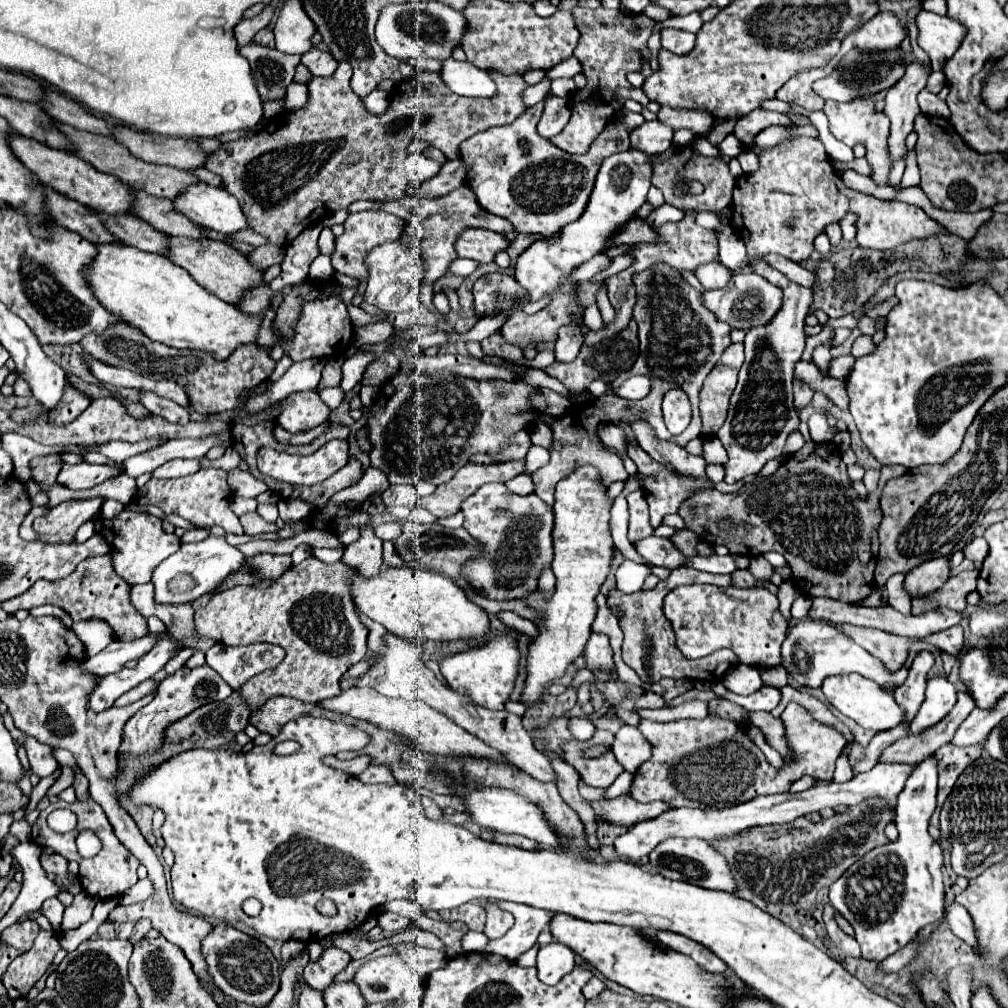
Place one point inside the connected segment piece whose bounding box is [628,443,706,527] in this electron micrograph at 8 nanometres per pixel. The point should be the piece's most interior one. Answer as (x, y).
(664, 493)

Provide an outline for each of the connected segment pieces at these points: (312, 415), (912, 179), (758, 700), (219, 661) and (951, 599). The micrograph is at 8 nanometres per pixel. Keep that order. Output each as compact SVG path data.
M298 391L288 395L282 403L282 415L278 415L278 423L286 431L306 431L320 423L324 423L330 415L330 409L322 403L316 391Z
M914 151L908 155L906 159L906 171L902 177L902 185L900 187L914 187L920 183L920 172L917 161L914 161Z
M760 687L758 691L750 693L750 695L736 695L736 693L728 693L728 697L742 705L746 711L772 711L778 701L780 701L780 693L776 687Z
M216 643L206 651L206 663L220 673L220 677L236 691L250 677L274 669L282 663L284 649L270 643L252 643L228 647Z
M962 571L954 577L950 577L942 589L928 593L924 597L914 597L912 599L912 613L922 615L926 611L932 611L936 607L950 607L956 611L964 611L966 607L966 597L976 589L978 581L978 571Z

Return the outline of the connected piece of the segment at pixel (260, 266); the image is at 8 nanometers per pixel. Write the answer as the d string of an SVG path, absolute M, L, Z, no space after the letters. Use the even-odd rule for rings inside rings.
M262 245L262 247L256 247L254 251L250 251L246 255L246 259L250 261L250 265L254 269L258 269L260 273L264 273L266 267L270 267L274 263L282 263L284 249L278 247L278 245Z

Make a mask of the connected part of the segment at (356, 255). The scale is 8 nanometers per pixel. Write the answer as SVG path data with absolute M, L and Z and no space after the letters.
M370 209L370 211L362 211L362 213L350 213L346 223L344 223L344 233L340 237L336 237L336 251L332 253L332 267L336 273L354 277L358 281L366 281L368 279L368 267L366 267L366 255L386 243L386 241L396 241L400 237L400 233L404 231L404 221L378 211L378 209Z

